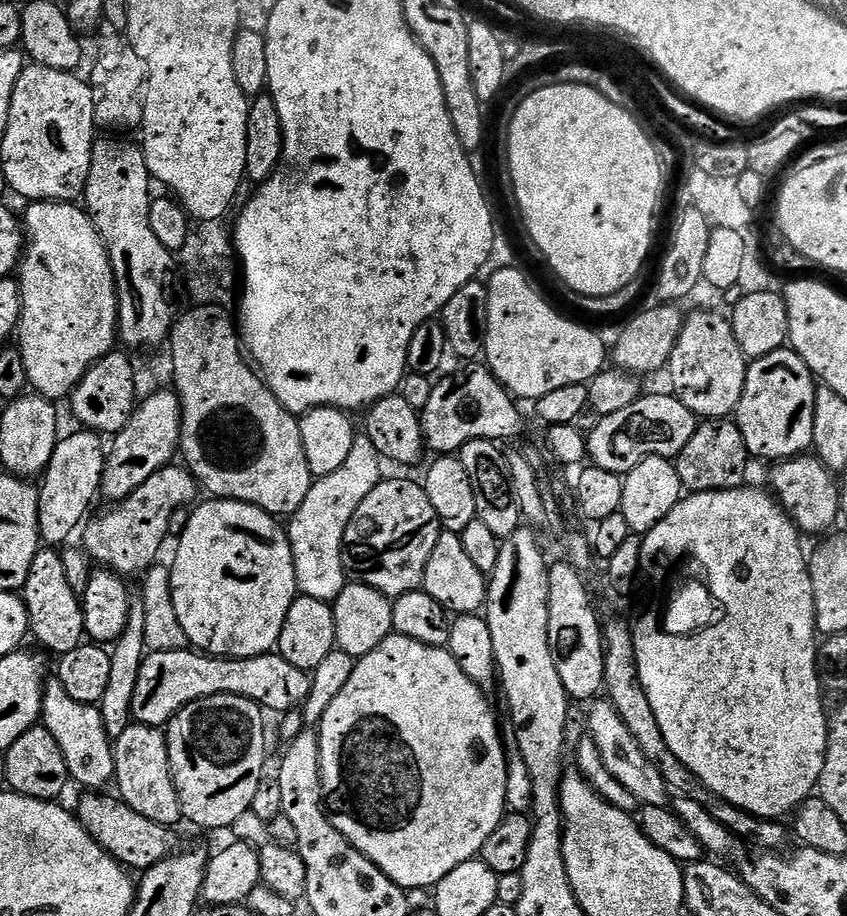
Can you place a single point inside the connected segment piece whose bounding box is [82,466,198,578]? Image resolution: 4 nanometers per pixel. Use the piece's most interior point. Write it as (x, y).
(126, 540)

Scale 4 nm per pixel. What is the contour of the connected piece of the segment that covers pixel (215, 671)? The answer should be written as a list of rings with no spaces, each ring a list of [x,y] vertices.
[[[188,648],[149,651],[141,662],[131,719],[137,724],[163,729],[183,708],[190,706],[190,702],[211,696],[241,696],[269,713],[283,714],[303,705],[303,700],[312,692],[312,679],[309,673],[290,666],[290,662],[278,654],[234,660]]]

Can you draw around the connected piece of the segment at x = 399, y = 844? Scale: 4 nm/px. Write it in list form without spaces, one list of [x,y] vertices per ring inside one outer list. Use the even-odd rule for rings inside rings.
[[[397,636],[385,638],[370,654],[359,657],[355,661],[348,681],[336,692],[336,697],[324,708],[324,717],[320,720],[318,735],[320,738],[320,773],[324,787],[324,802],[330,822],[334,830],[338,830],[353,844],[382,874],[386,874],[399,888],[435,889],[436,885],[450,874],[450,870],[458,870],[462,862],[477,859],[486,846],[486,838],[498,830],[504,821],[508,804],[508,760],[504,757],[504,744],[500,741],[500,728],[496,725],[496,716],[488,705],[485,689],[479,688],[470,678],[466,678],[466,670],[458,666],[458,662],[449,654],[447,647],[431,648],[422,642],[414,642],[414,638]]]

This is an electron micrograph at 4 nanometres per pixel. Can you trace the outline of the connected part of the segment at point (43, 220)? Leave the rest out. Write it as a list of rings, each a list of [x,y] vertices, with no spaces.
[[[42,200],[27,205],[28,213],[22,216],[22,224],[30,233],[30,239],[26,244],[26,251],[22,257],[22,263],[18,268],[18,283],[20,285],[20,327],[18,329],[18,347],[22,354],[22,362],[26,366],[29,385],[39,395],[53,402],[71,397],[72,391],[78,386],[80,380],[84,379],[91,368],[96,365],[102,357],[113,351],[118,344],[118,321],[120,309],[116,298],[116,280],[112,276],[112,262],[108,258],[108,250],[104,246],[104,239],[96,228],[93,217],[89,216],[83,207],[72,202],[57,202],[54,200]]]

